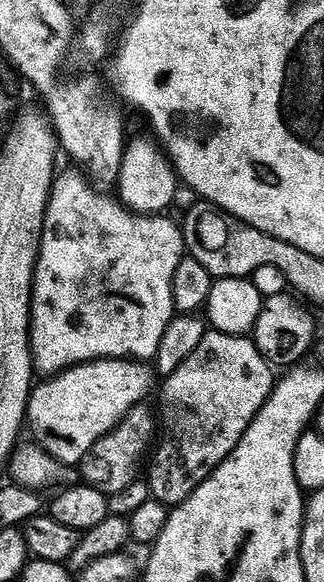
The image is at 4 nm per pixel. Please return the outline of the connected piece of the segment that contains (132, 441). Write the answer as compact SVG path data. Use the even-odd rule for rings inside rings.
M139 403L129 410L109 433L101 438L85 454L77 470L81 472L82 483L97 488L106 495L121 492L138 479L139 462L152 447L157 434L157 420L154 411L146 403Z

